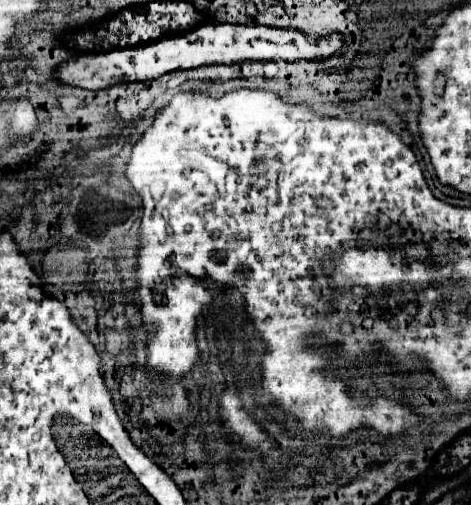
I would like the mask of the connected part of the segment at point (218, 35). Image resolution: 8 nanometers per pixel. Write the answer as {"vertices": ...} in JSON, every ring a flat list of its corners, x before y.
{"vertices":[[203,24,187,34,175,34,157,42,133,48,117,48,105,54,89,54,69,62,63,62,57,70,57,78,71,86,87,90,101,90,117,82,151,80,171,70,187,70,203,64,239,64,247,60,327,60,333,54,341,54,347,48,343,34,327,32,309,36,301,30,285,30,271,26,241,26,241,24]]}

